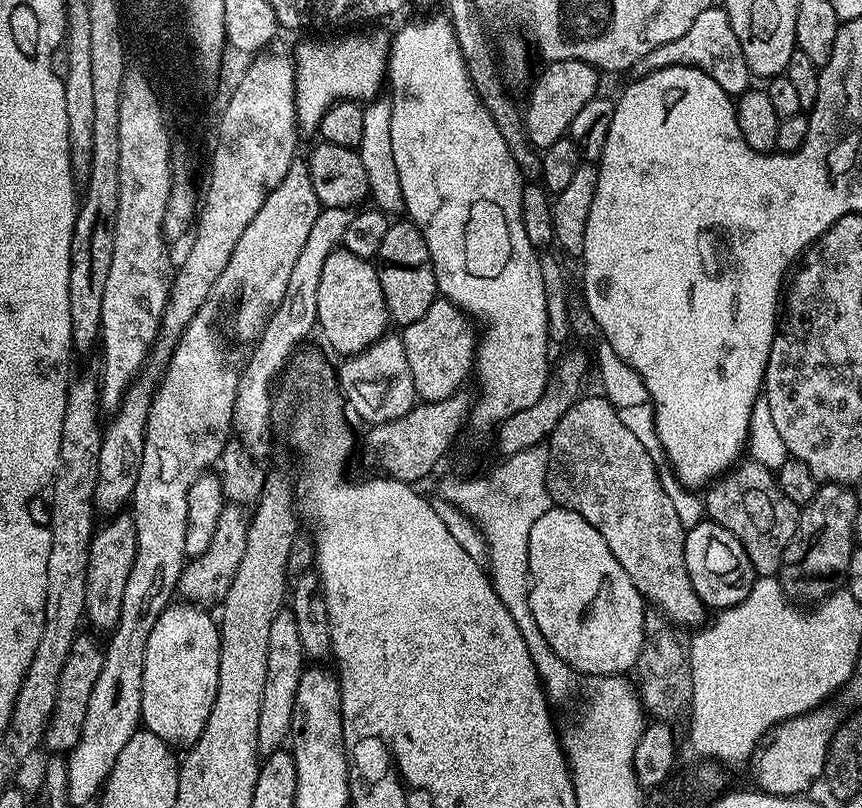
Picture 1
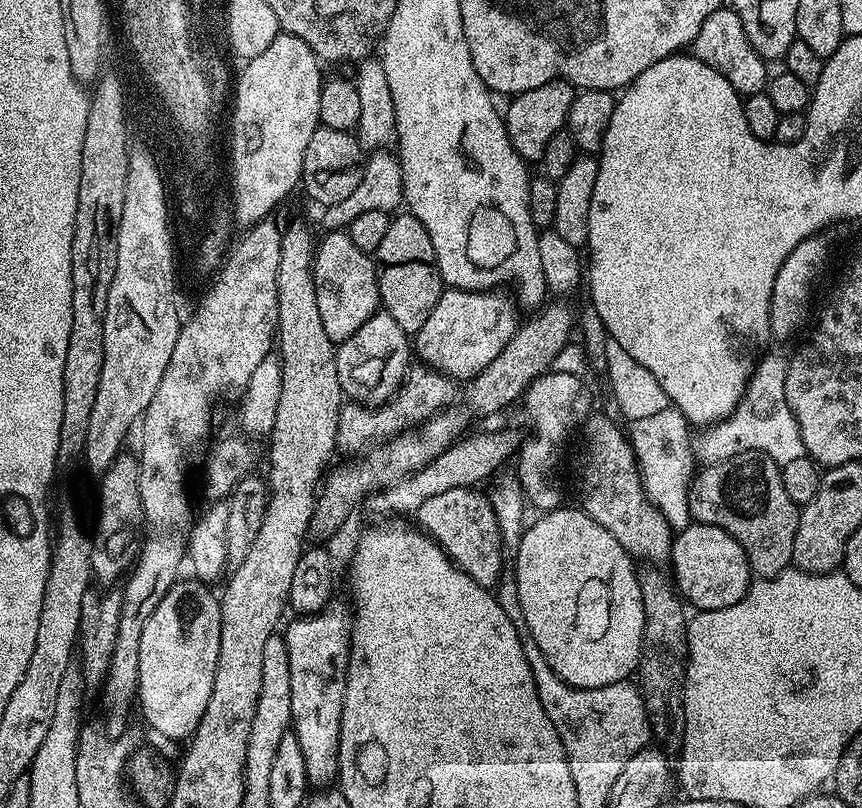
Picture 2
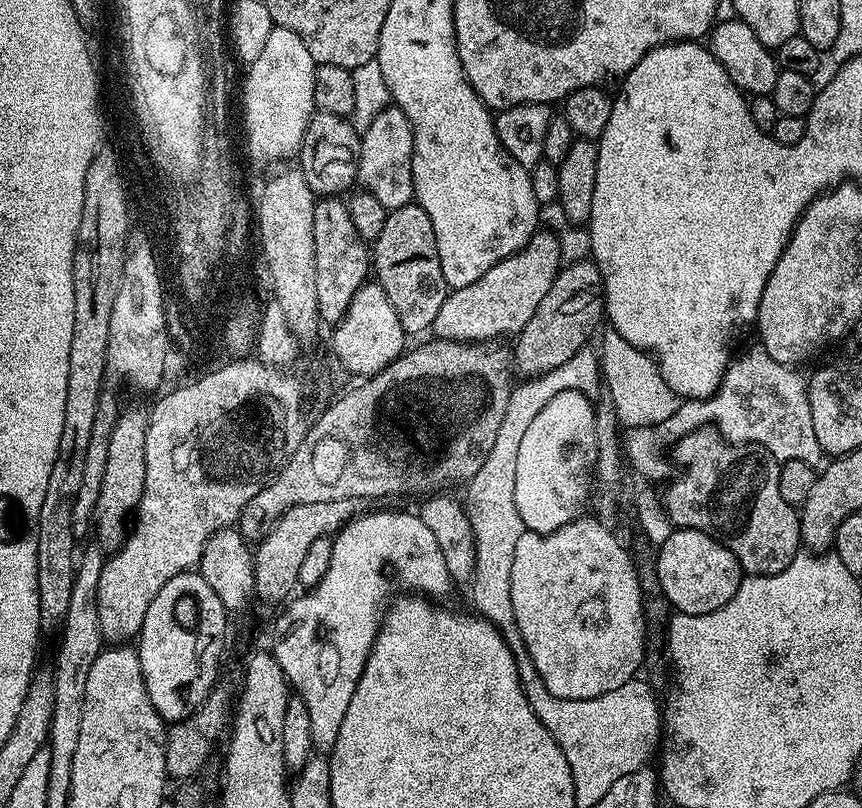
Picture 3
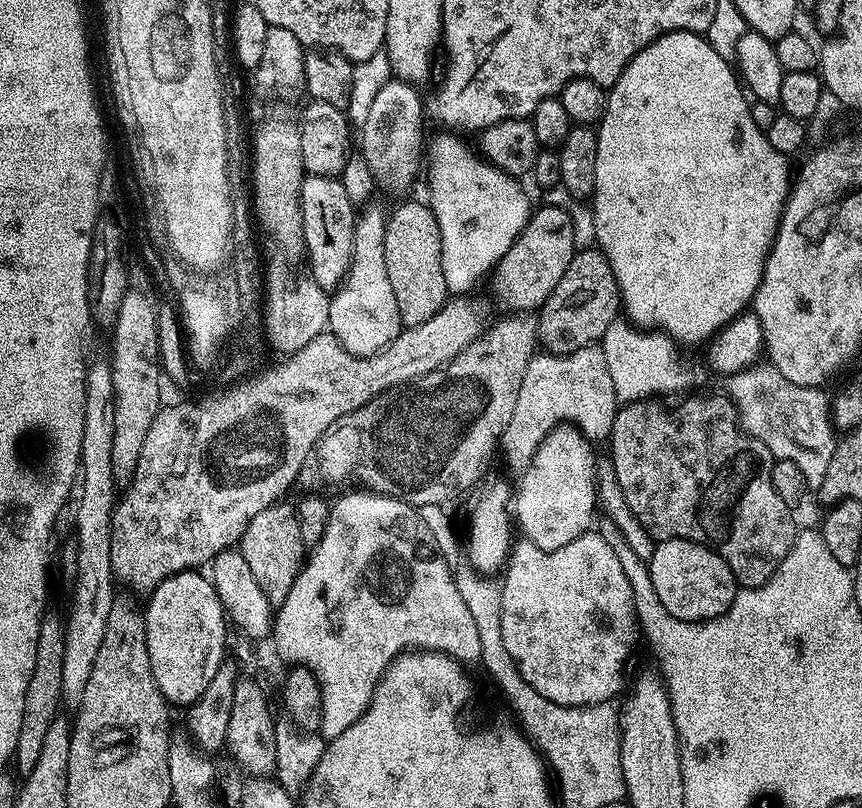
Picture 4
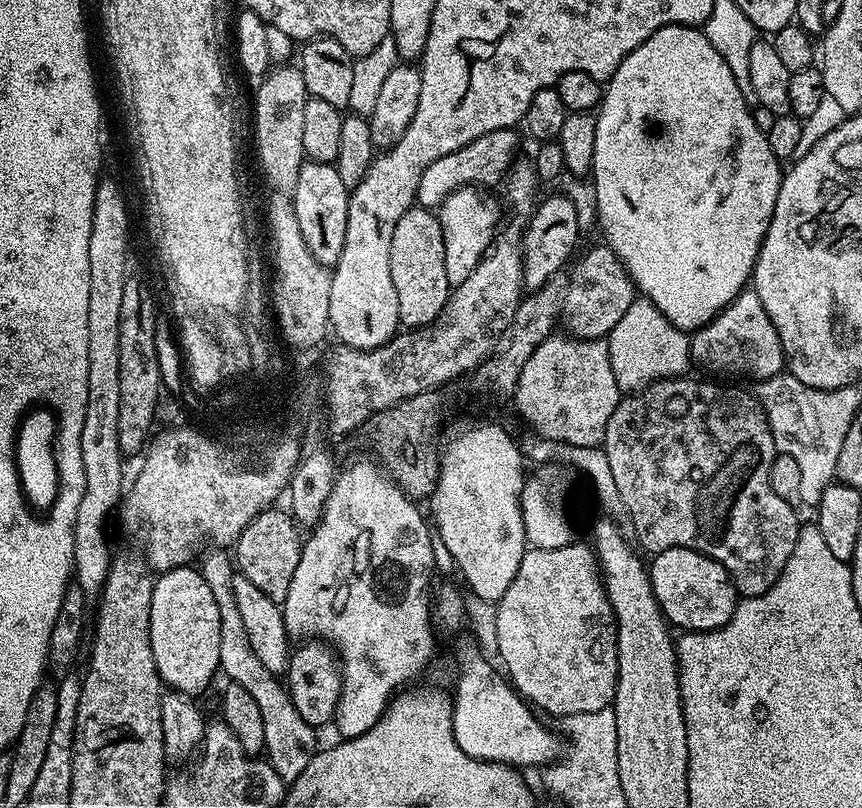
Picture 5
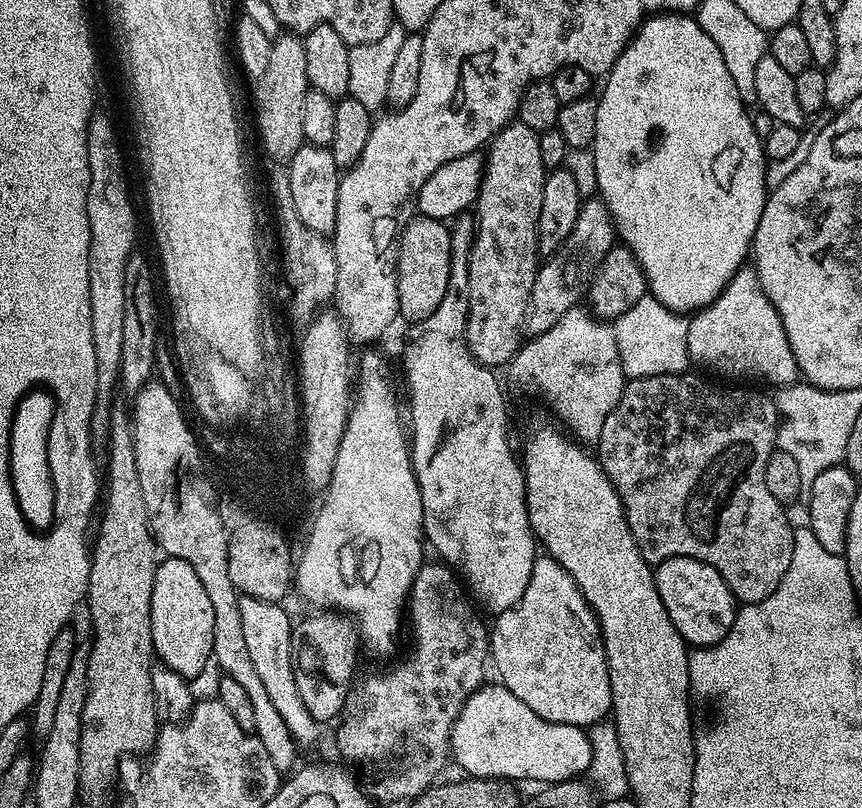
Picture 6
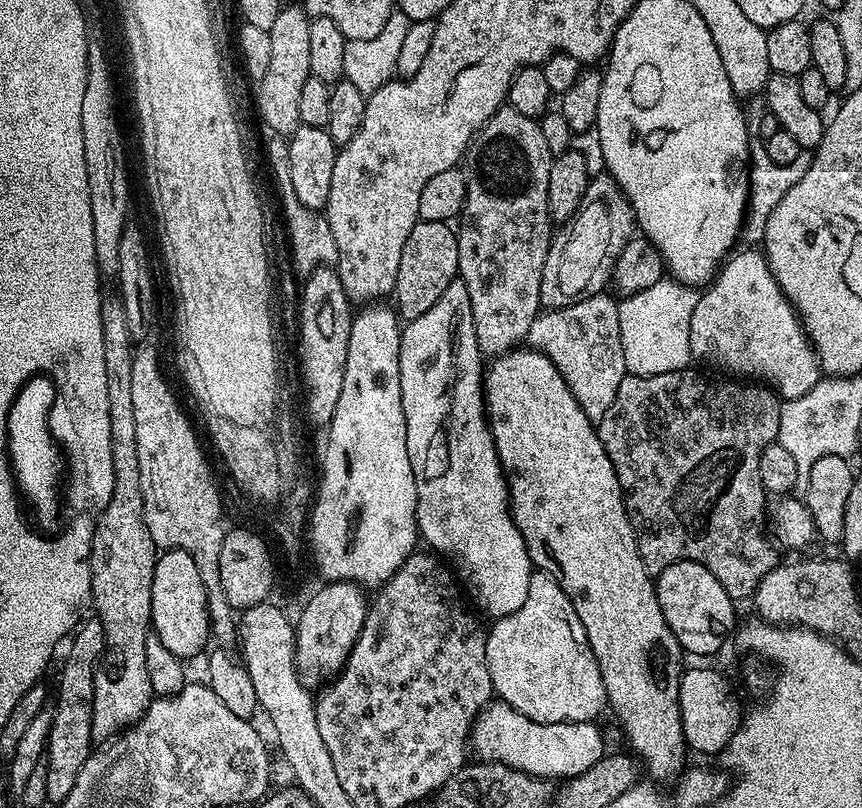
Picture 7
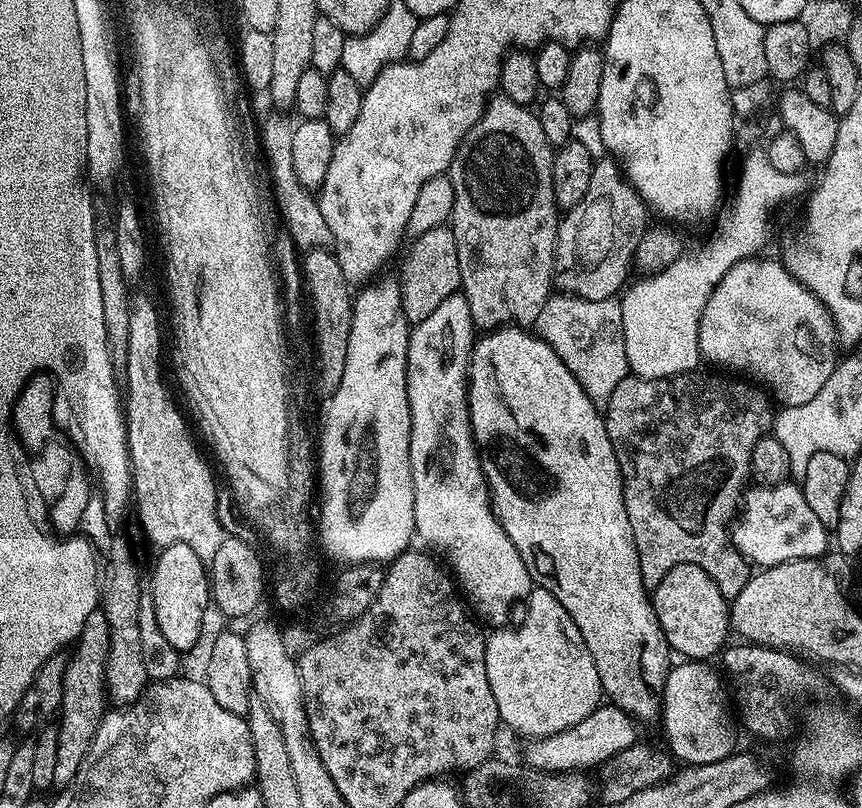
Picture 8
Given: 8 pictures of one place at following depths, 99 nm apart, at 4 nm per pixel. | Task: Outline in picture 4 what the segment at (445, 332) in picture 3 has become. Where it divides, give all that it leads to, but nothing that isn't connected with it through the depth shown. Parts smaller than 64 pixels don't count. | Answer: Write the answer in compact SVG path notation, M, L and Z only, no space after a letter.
M553 204L537 207L528 217L528 225L522 230L522 234L518 234L514 246L506 250L504 257L497 262L490 273L492 292L496 295L497 302L502 307L508 308L504 310L512 314L528 314L533 310L539 310L554 290L554 286L558 285L558 280L562 278L562 274L565 273L572 256L577 251L578 249L574 246L574 228L570 222L570 214L566 214L564 208Z

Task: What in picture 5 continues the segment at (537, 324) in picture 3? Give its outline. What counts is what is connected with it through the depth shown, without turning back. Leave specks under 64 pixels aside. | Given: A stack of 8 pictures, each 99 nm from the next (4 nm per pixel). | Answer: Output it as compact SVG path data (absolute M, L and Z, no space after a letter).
M608 245L596 246L578 260L568 272L569 284L564 292L560 320L566 326L565 331L577 339L603 339L626 314L638 293L624 264Z

